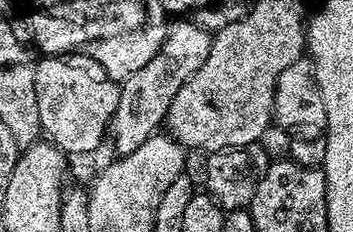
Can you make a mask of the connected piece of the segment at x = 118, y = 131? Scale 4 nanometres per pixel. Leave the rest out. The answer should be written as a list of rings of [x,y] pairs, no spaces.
[[[176,19],[169,24],[168,34],[154,59],[146,63],[139,71],[134,71],[120,85],[120,98],[118,107],[112,116],[110,126],[110,145],[117,150],[119,156],[125,157],[130,155],[130,151],[138,151],[146,139],[150,139],[157,132],[156,129],[165,124],[170,103],[174,103],[174,95],[182,87],[184,81],[189,81],[206,63],[206,55],[210,55],[213,34],[209,30],[203,29],[202,26],[196,25],[193,21]]]

